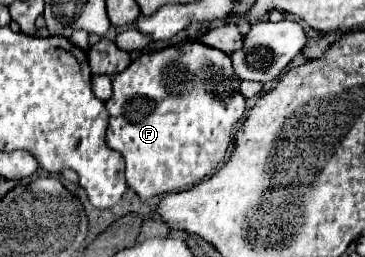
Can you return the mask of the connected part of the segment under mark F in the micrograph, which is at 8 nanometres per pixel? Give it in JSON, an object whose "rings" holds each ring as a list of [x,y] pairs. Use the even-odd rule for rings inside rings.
{"rings":[[[181,40],[179,44],[175,44],[175,46],[167,46],[167,48],[163,48],[163,50],[139,54],[139,56],[131,62],[131,66],[129,66],[129,68],[125,68],[123,72],[119,72],[119,74],[113,78],[113,96],[105,102],[105,108],[107,108],[107,112],[109,112],[109,126],[107,126],[107,136],[105,136],[107,146],[109,146],[109,148],[113,148],[113,150],[117,150],[117,152],[121,152],[121,154],[123,154],[123,158],[127,160],[127,172],[125,172],[125,174],[127,174],[127,184],[129,184],[129,188],[133,188],[133,190],[139,194],[139,198],[141,198],[141,200],[151,200],[151,198],[157,198],[159,194],[163,194],[163,192],[159,192],[159,190],[183,190],[183,188],[185,188],[185,184],[197,184],[197,182],[201,182],[201,180],[209,178],[211,174],[215,174],[217,166],[219,166],[219,164],[227,158],[227,154],[229,154],[229,146],[231,146],[231,142],[233,142],[233,132],[235,132],[235,126],[243,120],[243,114],[245,114],[245,98],[239,94],[239,78],[233,74],[233,68],[231,68],[231,58],[229,58],[225,52],[219,52],[219,50],[215,50],[215,48],[211,48],[211,46],[205,46],[205,44],[197,42],[197,40]],[[165,76],[181,76],[181,78],[179,78],[179,82],[165,82]]]}

